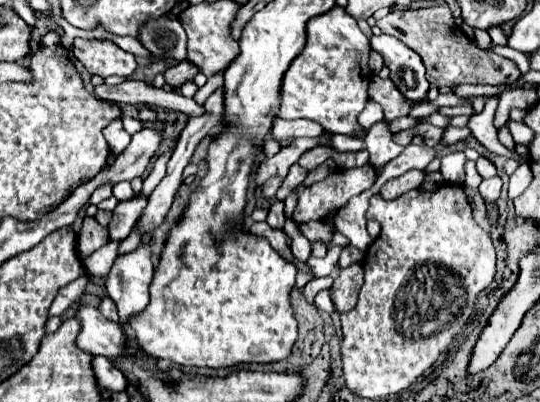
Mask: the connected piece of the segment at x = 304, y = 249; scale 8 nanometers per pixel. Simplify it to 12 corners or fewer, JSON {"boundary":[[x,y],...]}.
{"boundary":[[291,221],[285,233],[291,237],[291,251],[299,261],[311,257],[311,243],[295,229]]}

